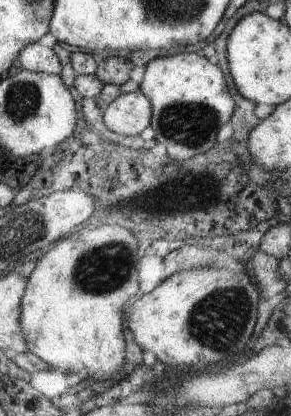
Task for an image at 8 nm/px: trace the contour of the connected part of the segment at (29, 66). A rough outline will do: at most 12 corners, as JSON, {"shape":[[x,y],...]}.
{"shape":[[45,45],[25,46],[17,62],[22,69],[59,75],[59,56]]}

